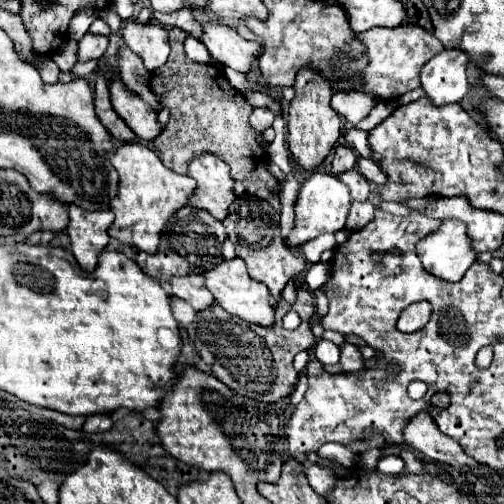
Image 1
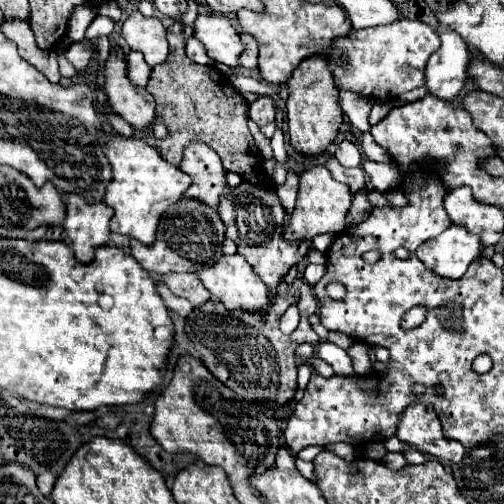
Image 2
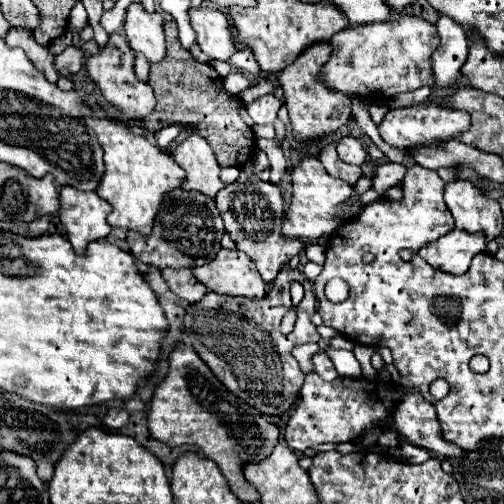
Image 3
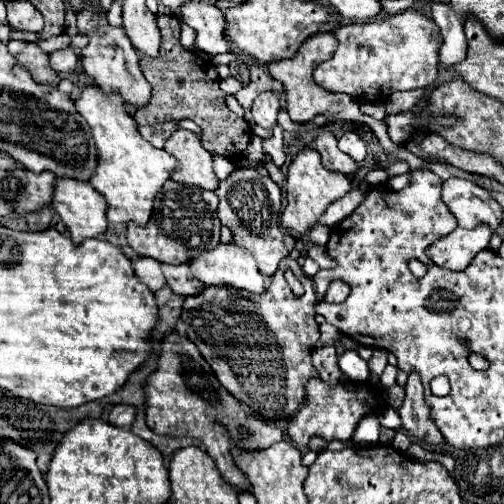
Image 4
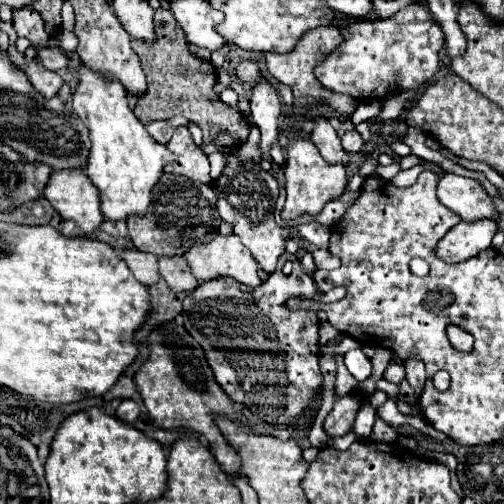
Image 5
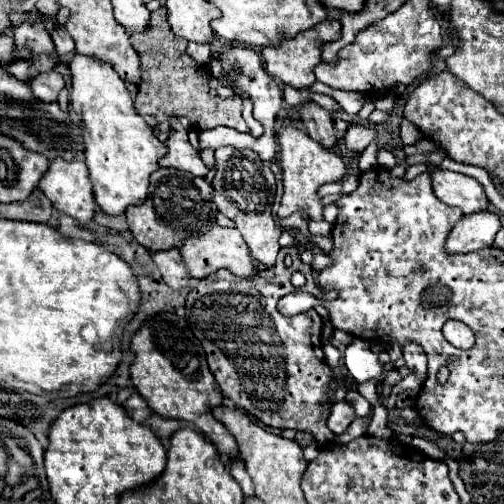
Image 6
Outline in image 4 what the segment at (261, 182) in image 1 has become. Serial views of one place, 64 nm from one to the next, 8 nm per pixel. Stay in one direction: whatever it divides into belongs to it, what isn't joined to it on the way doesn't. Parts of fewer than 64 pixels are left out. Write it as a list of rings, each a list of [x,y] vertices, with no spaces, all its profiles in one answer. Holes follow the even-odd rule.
[[[158,16],[158,28],[162,32],[162,48],[158,60],[142,56],[140,68],[144,78],[152,86],[152,104],[148,108],[140,108],[134,114],[136,124],[158,124],[168,120],[194,120],[202,128],[204,146],[218,156],[224,156],[232,162],[238,162],[240,156],[246,152],[246,146],[252,138],[250,124],[236,116],[228,106],[228,94],[220,90],[220,78],[216,66],[208,60],[202,60],[198,54],[182,48],[180,44],[180,28],[174,16]]]

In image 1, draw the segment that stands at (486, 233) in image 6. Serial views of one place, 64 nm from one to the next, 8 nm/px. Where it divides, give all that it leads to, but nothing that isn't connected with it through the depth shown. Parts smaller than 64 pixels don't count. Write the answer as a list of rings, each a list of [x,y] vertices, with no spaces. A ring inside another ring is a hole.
[[[446,218],[438,230],[416,242],[424,268],[446,282],[458,282],[474,264],[476,252],[468,248],[468,234],[460,220]]]

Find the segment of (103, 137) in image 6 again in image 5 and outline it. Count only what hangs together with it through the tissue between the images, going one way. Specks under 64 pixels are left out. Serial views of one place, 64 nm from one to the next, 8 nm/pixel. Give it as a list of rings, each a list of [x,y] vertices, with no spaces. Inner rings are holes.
[[[80,66],[80,84],[74,92],[72,108],[90,128],[92,148],[86,176],[100,190],[104,216],[112,222],[126,220],[128,216],[144,216],[150,206],[152,188],[158,184],[164,166],[174,162],[174,154],[168,152],[166,146],[156,144],[144,124],[136,120],[122,84],[104,80],[104,76],[96,76],[90,68]]]

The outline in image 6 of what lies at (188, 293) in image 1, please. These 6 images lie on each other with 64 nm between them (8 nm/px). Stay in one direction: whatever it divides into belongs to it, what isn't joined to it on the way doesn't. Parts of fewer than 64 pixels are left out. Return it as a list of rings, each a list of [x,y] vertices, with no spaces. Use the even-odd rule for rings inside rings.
[[[172,248],[172,252],[150,252],[150,256],[152,256],[154,264],[158,266],[162,280],[170,288],[180,290],[180,288],[186,288],[188,286],[190,274],[186,272],[184,260],[182,260],[182,256],[180,256],[178,250]]]

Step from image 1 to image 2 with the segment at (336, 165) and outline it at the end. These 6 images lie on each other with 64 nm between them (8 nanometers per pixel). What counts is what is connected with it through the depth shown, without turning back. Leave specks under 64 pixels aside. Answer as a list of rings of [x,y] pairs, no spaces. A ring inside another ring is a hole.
[[[342,140],[338,146],[336,146],[336,152],[334,152],[336,160],[346,166],[346,168],[352,168],[352,166],[360,166],[362,164],[362,154],[358,150],[356,144],[348,142],[348,140]]]

